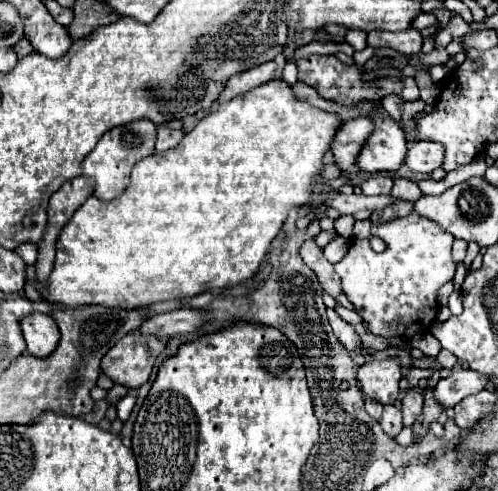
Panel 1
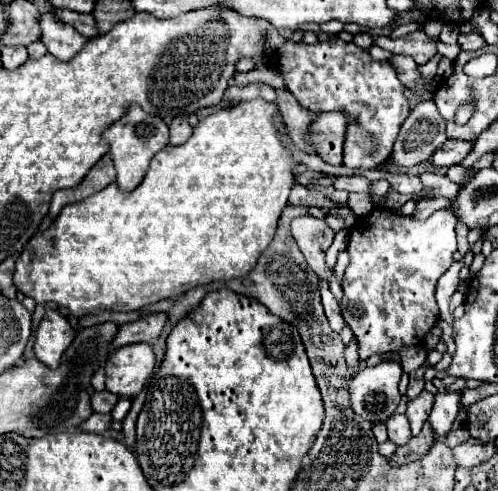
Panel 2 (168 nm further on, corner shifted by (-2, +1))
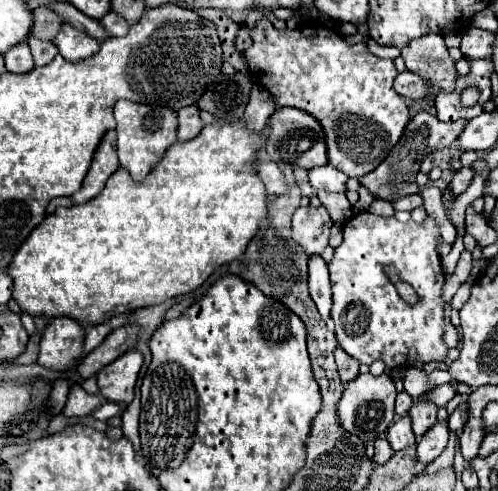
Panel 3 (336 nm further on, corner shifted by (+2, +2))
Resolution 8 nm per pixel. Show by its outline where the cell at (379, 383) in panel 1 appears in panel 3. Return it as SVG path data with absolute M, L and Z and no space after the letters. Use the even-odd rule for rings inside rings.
M372 373L358 375L356 379L352 379L346 385L340 401L336 403L340 427L344 431L360 437L362 441L374 441L392 423L392 419L394 419L394 401L396 401L396 387L394 387L392 379L386 373L382 373L378 377L374 377Z

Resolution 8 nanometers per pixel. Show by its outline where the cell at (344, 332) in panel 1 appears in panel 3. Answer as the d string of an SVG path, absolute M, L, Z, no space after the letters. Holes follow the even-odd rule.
M322 257L308 259L308 287L310 287L310 297L316 303L322 319L328 321L332 309L332 291L330 291L328 267Z

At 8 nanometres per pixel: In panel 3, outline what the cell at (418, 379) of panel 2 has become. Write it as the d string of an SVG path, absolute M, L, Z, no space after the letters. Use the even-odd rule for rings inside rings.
M402 391L398 397L396 397L396 415L398 417L404 417L404 415L408 415L408 409L412 407L412 397L406 393L406 391Z

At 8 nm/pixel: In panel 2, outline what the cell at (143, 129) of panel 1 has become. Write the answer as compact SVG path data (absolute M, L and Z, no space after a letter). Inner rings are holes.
M130 106L126 116L120 118L118 122L114 122L102 134L102 138L110 146L108 152L110 152L110 158L114 162L114 168L116 168L116 184L118 184L118 188L122 192L130 192L142 182L152 156L156 152L160 152L168 144L168 126L166 126L166 122L162 118L146 114L138 106Z

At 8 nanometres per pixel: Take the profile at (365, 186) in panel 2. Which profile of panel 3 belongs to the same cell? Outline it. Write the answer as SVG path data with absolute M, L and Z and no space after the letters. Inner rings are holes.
M322 165L322 167L314 167L308 171L310 177L310 185L314 189L326 189L326 191L344 191L344 183L346 183L346 175L340 173L338 169L334 169L332 165Z

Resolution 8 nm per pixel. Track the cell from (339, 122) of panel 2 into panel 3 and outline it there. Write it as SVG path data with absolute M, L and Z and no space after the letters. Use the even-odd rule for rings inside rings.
M280 107L270 115L268 119L270 133L266 135L266 153L272 161L276 163L288 163L288 165L298 165L302 169L312 169L316 165L326 165L326 141L320 123L310 117L308 113L294 109L294 107Z

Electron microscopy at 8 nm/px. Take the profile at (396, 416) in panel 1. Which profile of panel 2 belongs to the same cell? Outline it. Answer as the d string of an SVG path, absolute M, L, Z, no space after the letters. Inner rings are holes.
M392 414L392 418L388 418L386 426L388 426L388 438L398 446L406 444L412 436L410 426L408 426L408 418L404 414Z

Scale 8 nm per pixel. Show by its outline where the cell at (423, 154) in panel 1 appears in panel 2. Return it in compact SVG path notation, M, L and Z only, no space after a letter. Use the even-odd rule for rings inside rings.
M446 140L444 146L440 146L440 150L436 150L428 162L436 168L446 168L462 162L470 150L472 150L472 144L464 140Z

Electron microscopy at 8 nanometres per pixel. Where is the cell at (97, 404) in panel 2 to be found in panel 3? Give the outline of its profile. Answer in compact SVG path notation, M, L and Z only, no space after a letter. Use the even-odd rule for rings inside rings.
M74 385L68 393L68 401L66 401L62 415L66 415L66 417L90 415L98 405L102 405L102 401L104 399L100 395L88 395L80 385Z

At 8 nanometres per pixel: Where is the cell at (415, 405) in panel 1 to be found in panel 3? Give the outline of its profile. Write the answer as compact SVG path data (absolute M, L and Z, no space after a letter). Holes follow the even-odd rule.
M414 403L410 409L412 417L412 429L416 437L422 437L434 423L436 423L438 407L434 403Z

